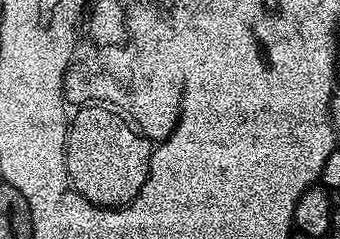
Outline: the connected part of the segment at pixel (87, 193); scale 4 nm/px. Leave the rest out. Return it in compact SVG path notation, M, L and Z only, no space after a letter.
M66 110L66 116L70 120L64 122L64 127L72 128L72 132L63 146L68 148L66 156L68 156L70 172L78 186L78 196L95 212L128 211L136 200L140 200L143 187L146 186L146 178L149 174L148 155L152 150L152 142L156 142L156 136L149 135L144 128L136 128L132 124L120 122L114 114L108 114L104 110L86 110L86 112Z

